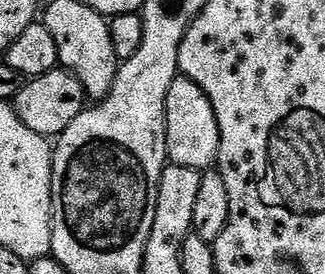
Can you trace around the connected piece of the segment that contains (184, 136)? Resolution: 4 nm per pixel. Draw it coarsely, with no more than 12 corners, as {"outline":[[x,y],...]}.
{"outline":[[183,75],[167,90],[168,163],[216,165],[211,98]]}

